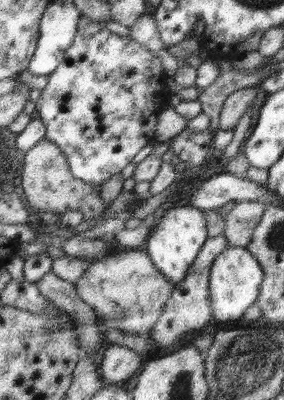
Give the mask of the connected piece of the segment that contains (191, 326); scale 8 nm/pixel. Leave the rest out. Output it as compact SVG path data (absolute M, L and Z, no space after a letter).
M223 234L214 238L207 238L207 241L202 245L200 252L191 264L190 270L186 273L185 279L174 287L161 315L147 333L154 340L155 350L166 348L166 346L176 346L178 342L186 340L188 334L201 332L210 321L214 320L209 299L209 272L213 260L228 246L229 244Z

